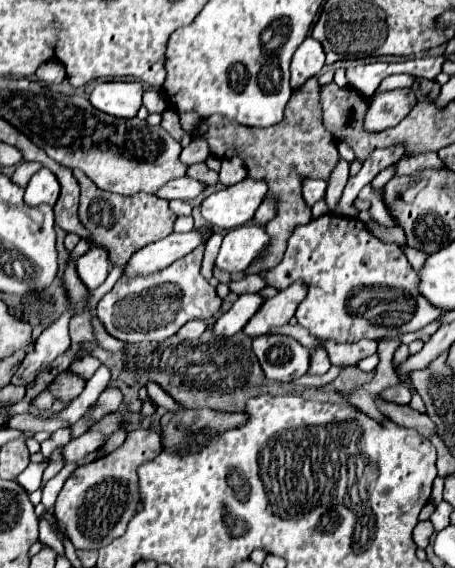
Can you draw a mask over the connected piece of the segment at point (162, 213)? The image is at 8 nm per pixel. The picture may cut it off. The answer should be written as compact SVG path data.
M73 170L81 186L81 204L79 204L79 218L83 226L91 232L93 240L109 250L111 264L127 264L131 254L141 250L143 246L157 242L173 232L173 224L177 214L169 208L167 200L149 196L149 194L135 194L135 196L121 196L113 192L99 190L81 170Z

